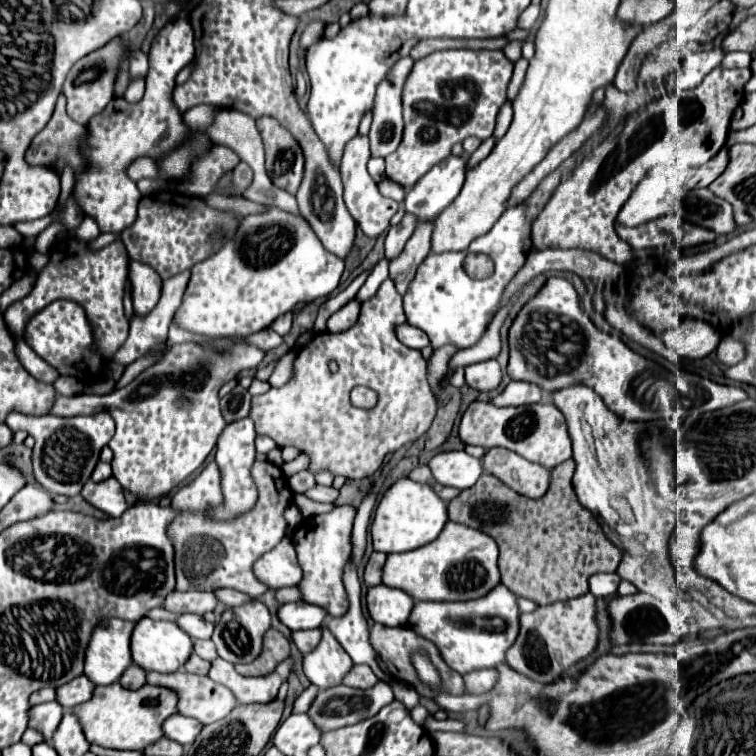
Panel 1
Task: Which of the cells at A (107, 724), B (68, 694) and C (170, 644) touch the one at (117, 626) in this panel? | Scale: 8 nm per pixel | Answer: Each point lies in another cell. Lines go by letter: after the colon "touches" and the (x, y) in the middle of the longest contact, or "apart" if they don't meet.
A: touches (107, 684)
B: touches (90, 679)
C: touches (129, 644)

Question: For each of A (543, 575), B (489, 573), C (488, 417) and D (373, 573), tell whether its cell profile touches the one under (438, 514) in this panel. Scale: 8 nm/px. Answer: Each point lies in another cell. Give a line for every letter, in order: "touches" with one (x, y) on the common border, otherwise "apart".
A: touches (447, 511)
B: touches (423, 544)
C: apart
D: touches (382, 552)

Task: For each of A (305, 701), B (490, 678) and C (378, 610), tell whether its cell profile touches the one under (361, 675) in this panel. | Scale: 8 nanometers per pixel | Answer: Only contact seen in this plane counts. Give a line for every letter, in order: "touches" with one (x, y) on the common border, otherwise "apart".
A: apart
B: apart
C: apart

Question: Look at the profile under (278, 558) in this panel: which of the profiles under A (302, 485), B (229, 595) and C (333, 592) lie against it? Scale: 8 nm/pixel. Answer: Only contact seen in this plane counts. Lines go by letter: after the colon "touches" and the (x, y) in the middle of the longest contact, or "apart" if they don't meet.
A: apart
B: apart
C: touches (297, 559)

